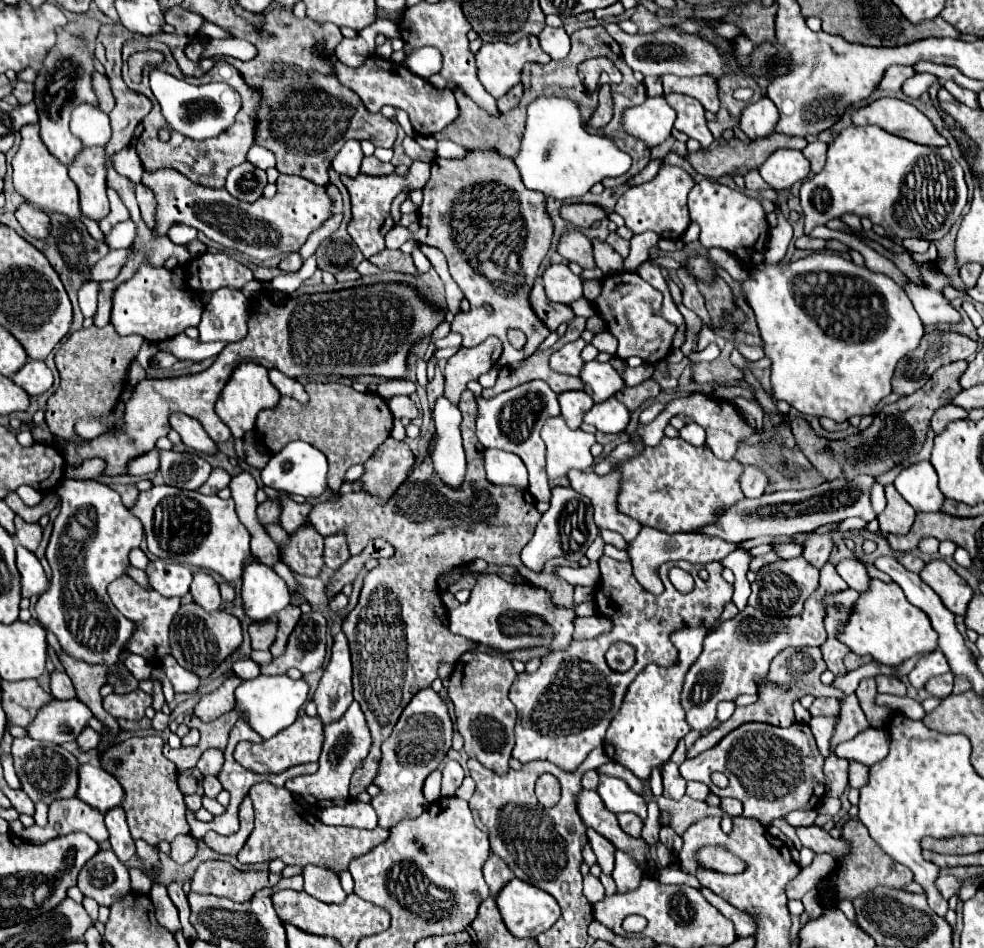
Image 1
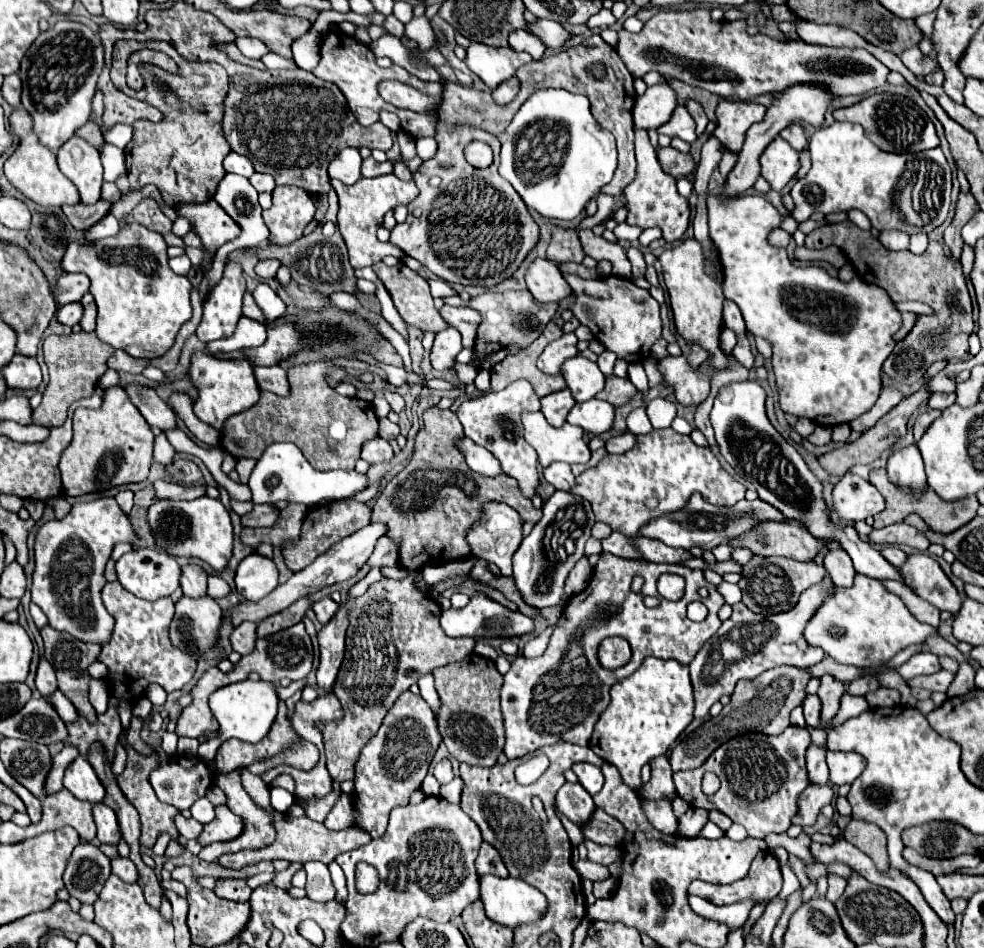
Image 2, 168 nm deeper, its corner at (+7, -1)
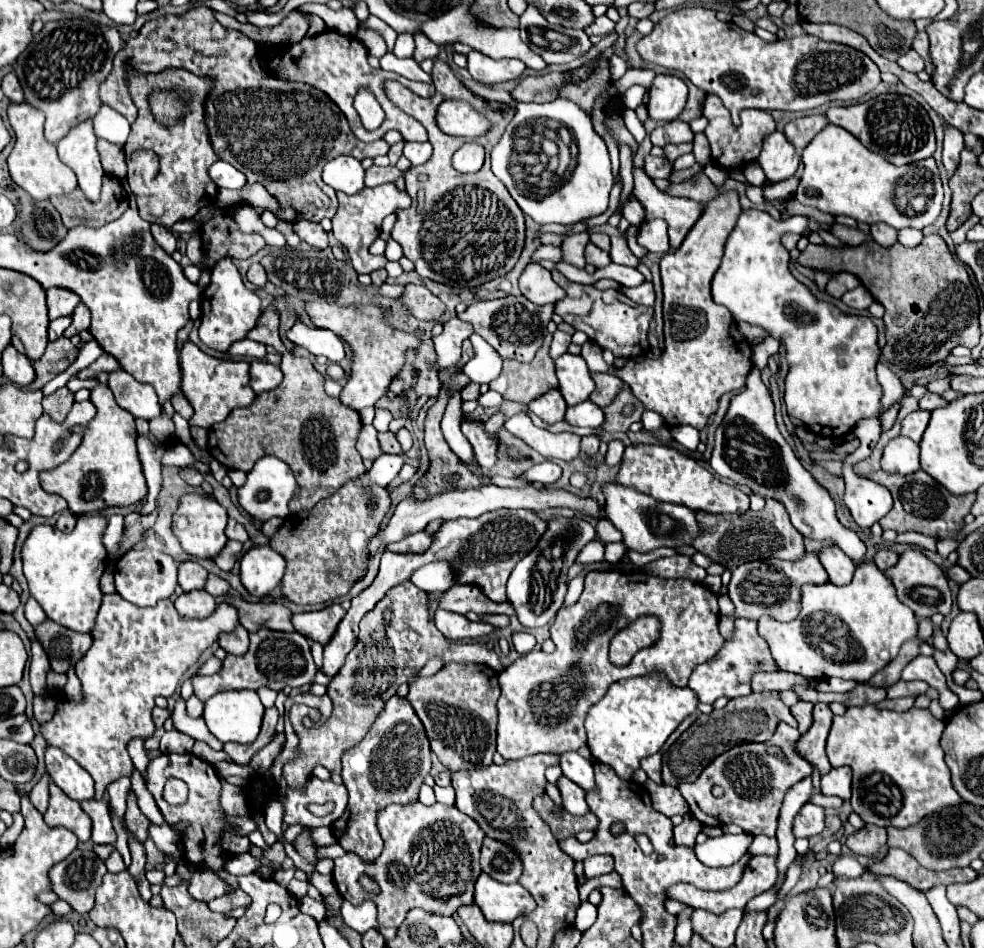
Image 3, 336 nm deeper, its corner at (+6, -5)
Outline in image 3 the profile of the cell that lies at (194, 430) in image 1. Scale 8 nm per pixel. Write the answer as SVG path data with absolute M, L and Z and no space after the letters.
M124 370L110 372L108 386L114 392L118 406L128 410L134 418L152 420L162 414L162 406L156 398L154 388L134 380L128 372L124 372Z

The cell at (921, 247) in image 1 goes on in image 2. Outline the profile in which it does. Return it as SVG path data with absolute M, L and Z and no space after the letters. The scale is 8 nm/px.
M883 230L879 234L879 242L887 248L887 250L907 250L909 246L909 236L905 232L899 230Z

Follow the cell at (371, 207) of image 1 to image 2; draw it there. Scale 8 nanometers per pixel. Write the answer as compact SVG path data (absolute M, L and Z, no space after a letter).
M395 174L389 176L377 176L377 178L361 178L357 184L347 186L339 180L331 180L331 186L335 188L339 196L339 212L337 212L337 222L339 222L339 232L347 244L349 250L349 262L353 268L363 268L363 266L373 266L375 262L381 262L385 256L391 255L397 259L402 259L405 253L393 244L381 244L377 240L377 228L383 224L383 216L395 208L397 204L409 204L411 200L417 198L419 190L415 182L403 182Z

